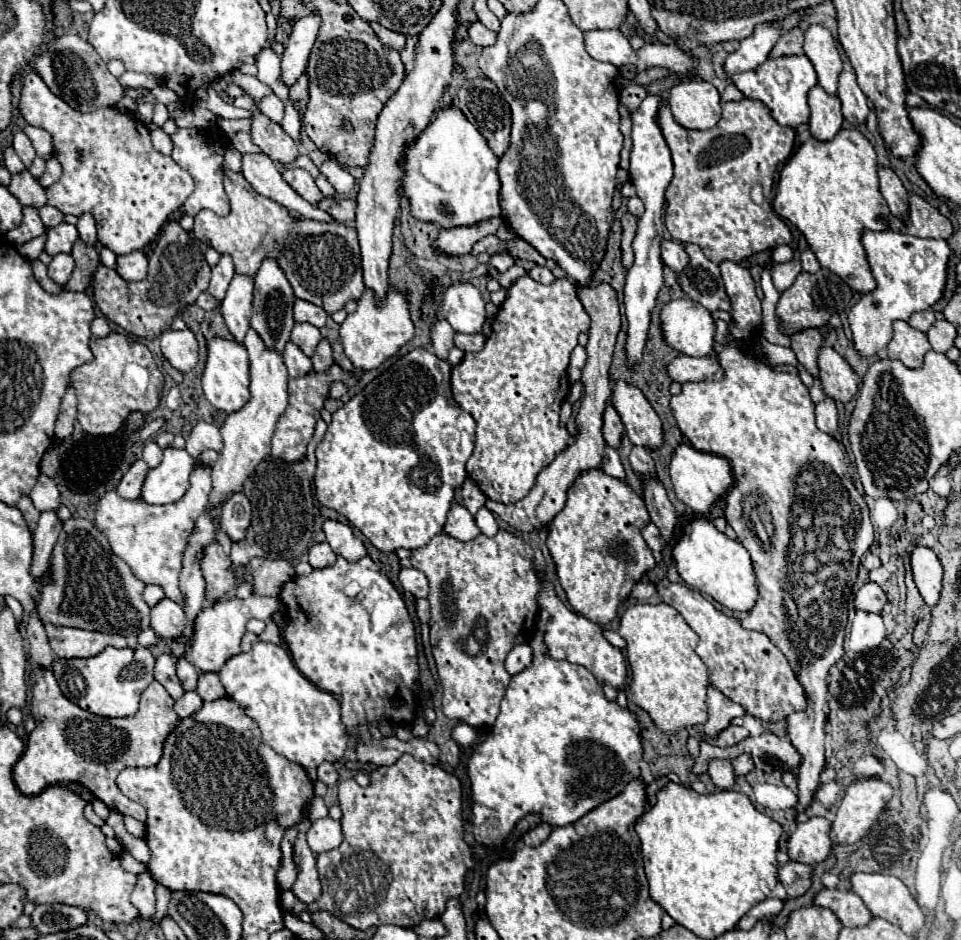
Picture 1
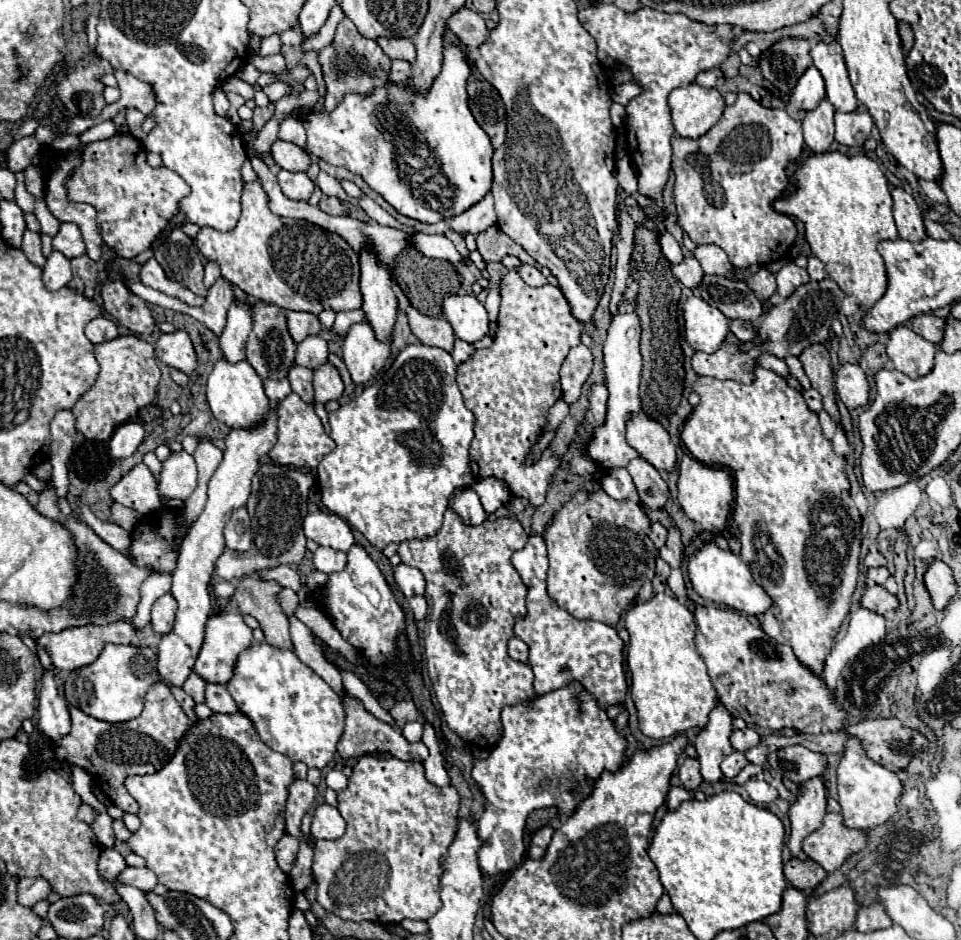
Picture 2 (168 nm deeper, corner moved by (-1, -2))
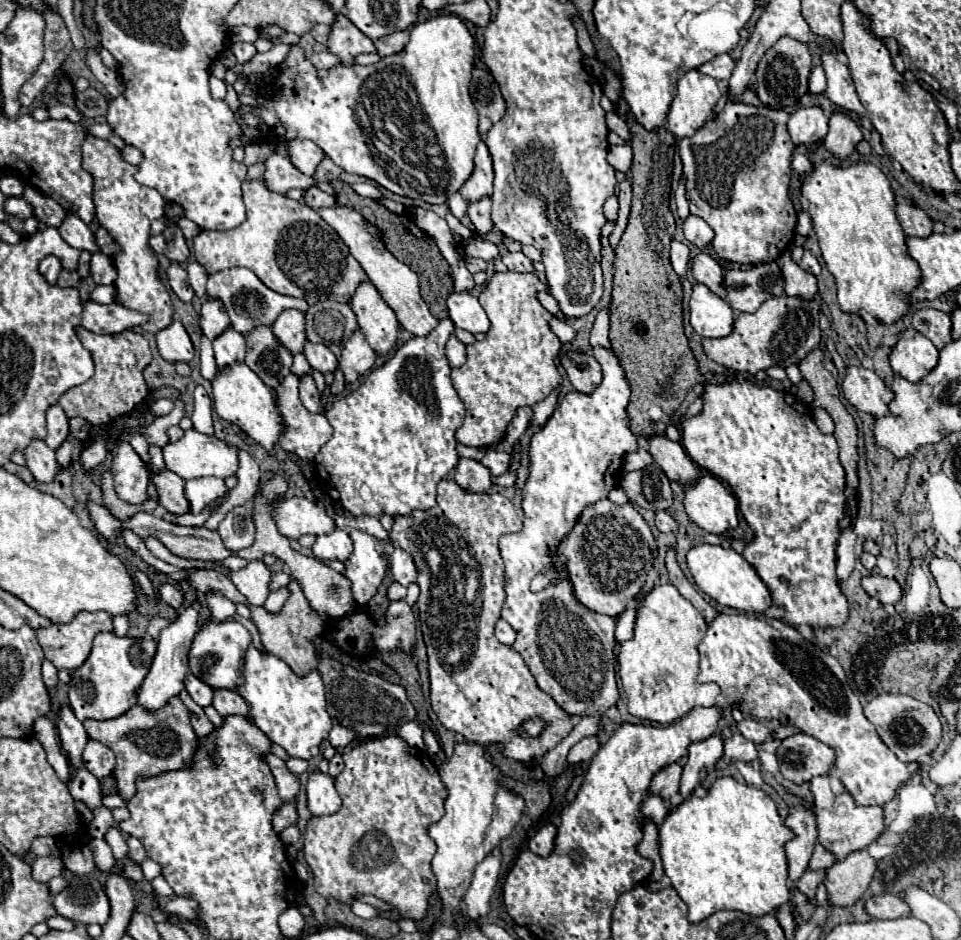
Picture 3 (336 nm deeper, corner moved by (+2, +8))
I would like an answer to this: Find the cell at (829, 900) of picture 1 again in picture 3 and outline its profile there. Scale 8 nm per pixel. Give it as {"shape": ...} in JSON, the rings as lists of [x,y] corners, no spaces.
{"shape":[[[881,894],[865,900],[865,910],[871,918],[877,920],[909,916],[909,906],[905,906],[905,902],[901,902],[901,898],[895,894]]]}

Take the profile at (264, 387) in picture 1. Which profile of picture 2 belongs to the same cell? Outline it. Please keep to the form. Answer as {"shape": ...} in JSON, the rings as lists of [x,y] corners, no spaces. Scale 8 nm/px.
{"shape":[[[264,380],[264,390],[272,404],[268,418],[258,428],[252,428],[252,430],[230,430],[230,434],[226,438],[224,460],[208,482],[206,508],[202,510],[200,518],[190,526],[190,530],[184,536],[184,542],[180,546],[178,564],[176,564],[176,570],[172,572],[172,596],[178,602],[176,624],[174,624],[172,632],[164,634],[158,644],[158,674],[160,674],[160,682],[166,684],[168,688],[182,686],[194,668],[196,656],[198,656],[202,640],[204,640],[204,628],[212,614],[208,584],[214,574],[214,562],[218,560],[218,556],[222,554],[222,550],[226,546],[224,536],[222,536],[224,524],[228,522],[228,516],[232,516],[232,512],[236,508],[246,506],[248,496],[250,496],[250,482],[258,470],[258,458],[262,454],[268,454],[268,450],[276,444],[274,404],[292,392],[288,380],[280,380],[280,382]]]}

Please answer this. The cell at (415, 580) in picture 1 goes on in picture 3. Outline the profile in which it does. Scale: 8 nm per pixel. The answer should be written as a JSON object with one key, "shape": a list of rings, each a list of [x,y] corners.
{"shape":[[[395,548],[389,556],[391,560],[391,570],[393,570],[393,576],[395,580],[401,584],[401,586],[409,586],[413,582],[417,582],[417,568],[415,568],[415,562],[413,558],[401,550],[401,548]]]}

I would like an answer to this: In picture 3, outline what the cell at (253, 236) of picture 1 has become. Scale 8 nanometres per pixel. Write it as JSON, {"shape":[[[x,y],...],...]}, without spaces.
{"shape":[[[263,180],[243,182],[243,202],[247,206],[247,220],[241,226],[223,232],[201,230],[193,240],[195,258],[209,274],[245,266],[279,294],[303,298],[309,304],[317,304],[323,298],[351,302],[355,288],[367,280],[367,274],[335,230],[313,208],[271,192]]]}

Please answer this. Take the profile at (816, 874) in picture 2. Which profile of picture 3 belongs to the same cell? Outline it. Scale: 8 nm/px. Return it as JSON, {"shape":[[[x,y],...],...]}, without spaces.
{"shape":[[[821,844],[815,846],[815,852],[809,860],[809,870],[823,870],[823,868],[831,868],[835,864],[833,854],[829,854]]]}

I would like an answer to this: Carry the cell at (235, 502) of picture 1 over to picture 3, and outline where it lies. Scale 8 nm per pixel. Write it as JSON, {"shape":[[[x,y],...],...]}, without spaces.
{"shape":[[[237,506],[227,512],[225,520],[219,524],[219,536],[229,550],[249,548],[255,538],[255,526],[251,514],[245,506]]]}

